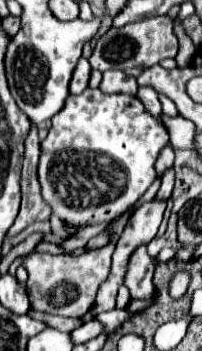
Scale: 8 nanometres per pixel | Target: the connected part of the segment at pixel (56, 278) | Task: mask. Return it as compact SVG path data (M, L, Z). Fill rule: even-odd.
M133 211L125 212L108 225L107 229L111 229L112 236L110 243L105 248L91 250L91 252L79 254L79 256L53 256L53 254L43 254L37 250L31 252L29 256L25 256L23 266L29 274L27 296L31 300L31 308L39 310L39 312L47 312L47 314L65 316L65 318L83 318L83 314L87 314L95 302L99 284L109 276L113 248Z

